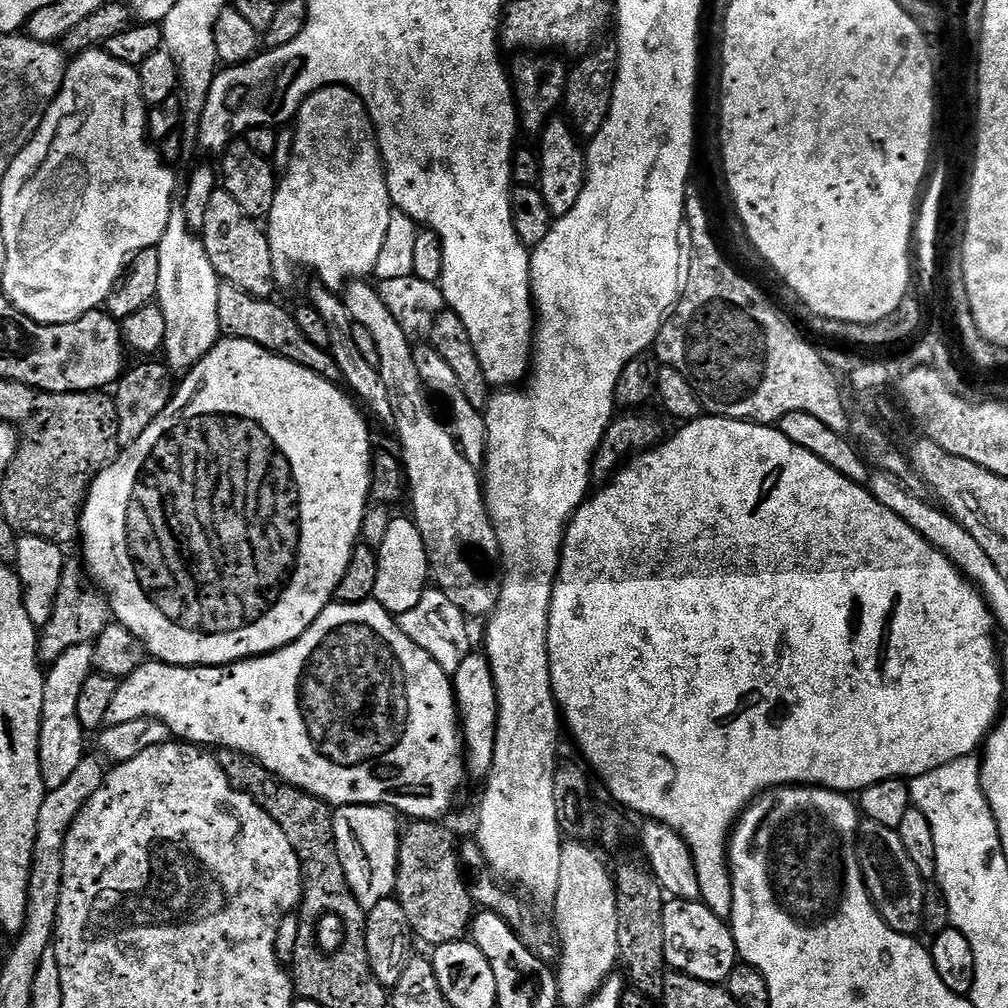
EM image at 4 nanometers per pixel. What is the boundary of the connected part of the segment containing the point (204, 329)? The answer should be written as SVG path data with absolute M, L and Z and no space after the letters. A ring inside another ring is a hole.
M173 205L167 230L163 234L159 254L158 283L160 295L164 296L164 308L160 312L168 312L168 323L163 328L172 328L172 332L164 332L163 354L168 355L169 369L187 370L196 361L201 360L208 351L221 339L219 324L219 298L222 284L218 279L214 266L210 266L201 247L192 246L193 233L186 225L183 205Z

